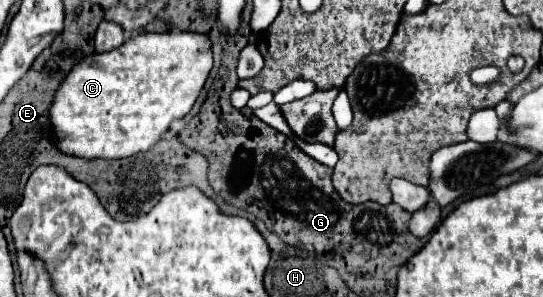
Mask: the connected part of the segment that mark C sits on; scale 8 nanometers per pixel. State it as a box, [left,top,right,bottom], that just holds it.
[50,33,212,159]

